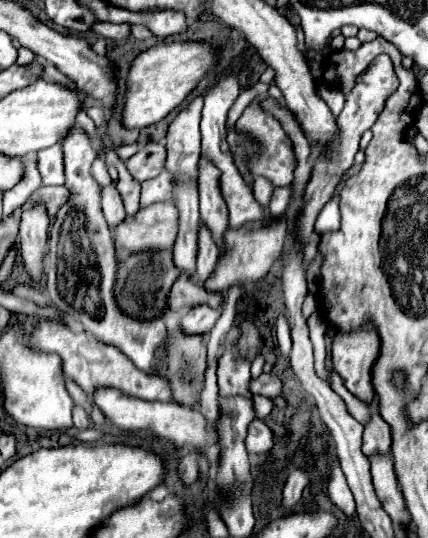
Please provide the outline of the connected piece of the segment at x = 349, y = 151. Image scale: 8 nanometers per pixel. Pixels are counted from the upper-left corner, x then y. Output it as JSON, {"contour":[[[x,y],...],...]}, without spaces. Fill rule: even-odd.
{"contour":[[[384,54],[378,56],[378,58],[374,58],[372,64],[356,78],[356,86],[348,94],[346,104],[344,104],[342,112],[338,114],[338,118],[336,118],[336,126],[338,126],[338,132],[334,134],[336,140],[330,140],[328,146],[322,152],[312,154],[314,170],[312,170],[312,178],[310,178],[306,194],[304,194],[304,216],[300,216],[300,230],[302,230],[300,232],[300,240],[302,242],[306,242],[308,234],[314,232],[316,216],[320,214],[320,210],[324,208],[324,204],[332,198],[332,192],[338,186],[342,174],[352,166],[354,154],[358,152],[358,142],[360,142],[362,132],[368,130],[368,128],[372,128],[372,124],[376,122],[378,114],[384,108],[386,98],[392,92],[396,92],[396,88],[398,88],[398,76],[394,72],[392,60],[388,56],[384,56]],[[328,152],[332,152],[332,154],[328,154]]]}

